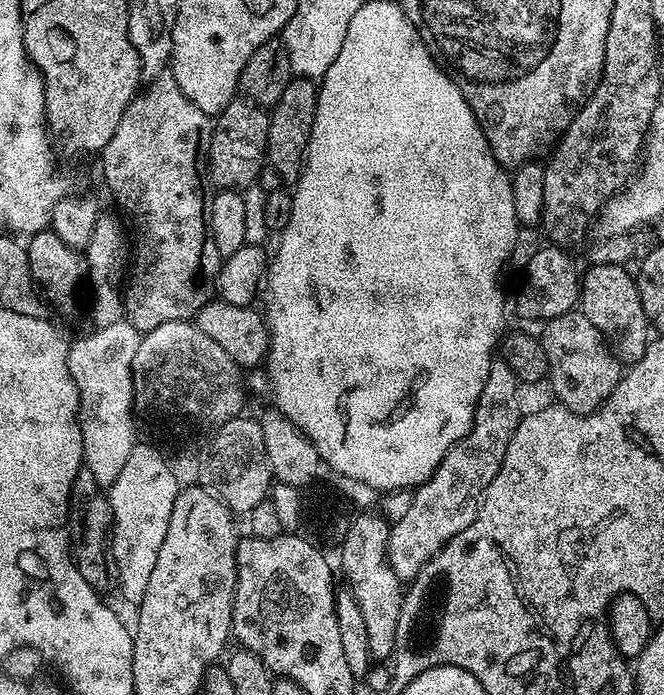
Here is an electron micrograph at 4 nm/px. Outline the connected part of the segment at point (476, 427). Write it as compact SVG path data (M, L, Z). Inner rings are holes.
M502 358L493 359L486 386L482 386L482 394L476 403L474 422L470 430L457 444L450 446L438 470L434 470L431 478L412 492L412 501L406 515L388 529L388 561L400 581L411 582L422 570L422 566L426 566L426 562L437 556L444 544L450 542L450 538L454 538L454 534L462 534L462 530L466 530L466 526L474 522L484 492L490 486L490 482L494 482L502 466L502 458L506 458L506 446L510 446L510 438L514 438L514 430L520 425L522 409L519 390L521 391L516 375L510 370L508 363Z

